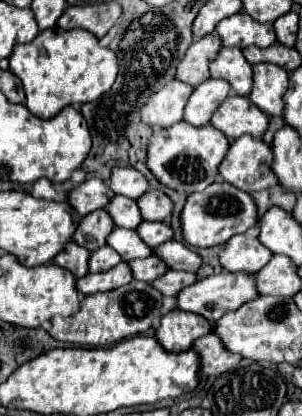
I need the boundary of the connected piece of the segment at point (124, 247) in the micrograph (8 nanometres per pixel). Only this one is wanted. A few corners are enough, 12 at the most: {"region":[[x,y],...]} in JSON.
{"region":[[113,229],[107,245],[123,261],[149,257],[153,251],[133,229]]}

